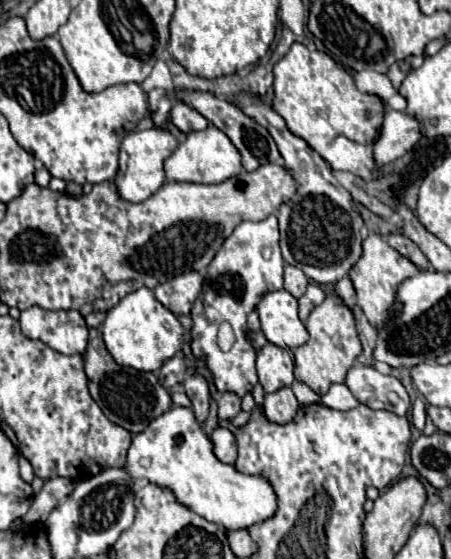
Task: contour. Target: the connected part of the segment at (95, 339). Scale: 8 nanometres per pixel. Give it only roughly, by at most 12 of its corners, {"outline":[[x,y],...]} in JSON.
{"outline":[[89,330],[85,374],[103,414],[141,432],[171,406],[155,374],[117,366]]}

